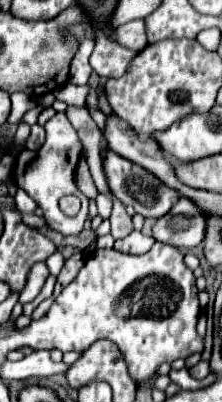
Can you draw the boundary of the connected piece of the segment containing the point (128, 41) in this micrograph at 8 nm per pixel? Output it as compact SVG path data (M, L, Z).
M142 19L130 21L128 25L118 27L116 33L112 35L112 39L118 41L120 45L128 47L128 49L138 51L138 49L146 47L146 43L148 43L148 41L146 41L146 23L144 23Z

